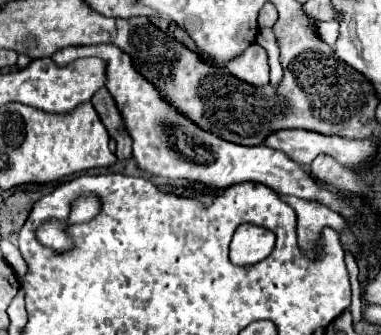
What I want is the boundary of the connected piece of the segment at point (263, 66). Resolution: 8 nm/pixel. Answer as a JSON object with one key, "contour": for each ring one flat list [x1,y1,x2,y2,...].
{"contour":[[257,42,251,44,243,56,237,56,227,64,227,70,251,86,265,86,269,82,269,60,265,48]]}

